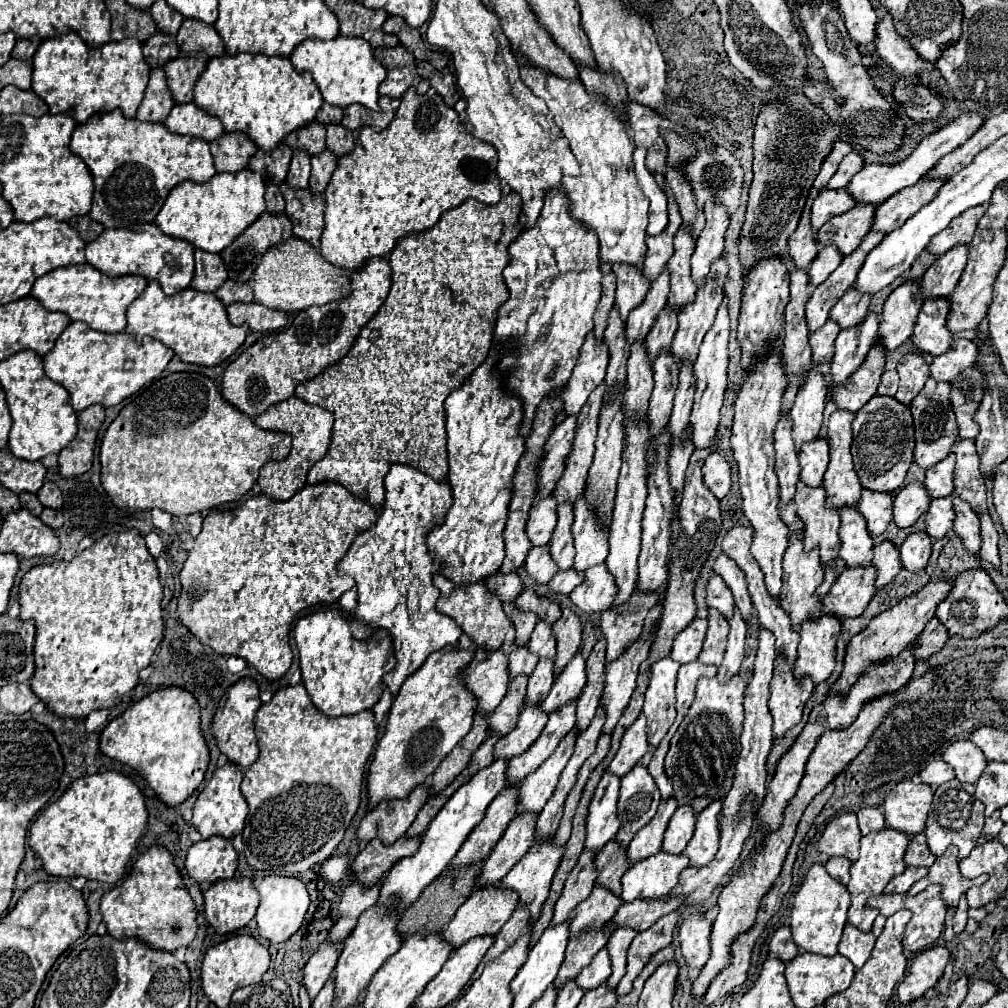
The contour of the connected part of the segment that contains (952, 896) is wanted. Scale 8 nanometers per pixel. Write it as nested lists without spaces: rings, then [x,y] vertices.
[[[950,846],[940,858],[936,858],[936,862],[930,866],[928,870],[928,876],[918,880],[912,888],[910,888],[910,894],[918,894],[922,890],[928,888],[928,884],[932,882],[938,882],[944,886],[944,900],[948,906],[956,906],[958,904],[958,898],[962,892],[966,892],[968,888],[972,886],[982,886],[984,882],[988,880],[988,876],[978,876],[974,880],[968,880],[960,874],[960,868],[958,868],[958,848],[956,846]]]

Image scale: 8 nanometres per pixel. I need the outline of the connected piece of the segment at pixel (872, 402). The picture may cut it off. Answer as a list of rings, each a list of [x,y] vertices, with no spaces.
[[[876,394],[856,412],[852,432],[854,432],[852,462],[862,488],[874,492],[898,490],[912,464],[914,452],[914,428],[910,408],[900,404],[896,398]]]

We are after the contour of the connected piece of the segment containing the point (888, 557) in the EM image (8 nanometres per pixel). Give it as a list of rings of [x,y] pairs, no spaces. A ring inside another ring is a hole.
[[[884,540],[884,542],[880,542],[878,546],[874,546],[872,566],[878,570],[874,588],[880,590],[880,588],[888,586],[888,584],[894,580],[894,576],[902,570],[898,548],[896,548],[890,540]]]

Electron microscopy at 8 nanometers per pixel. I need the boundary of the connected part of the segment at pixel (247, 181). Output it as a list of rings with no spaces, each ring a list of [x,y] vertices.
[[[242,170],[236,174],[222,172],[206,184],[182,182],[168,194],[154,224],[170,238],[180,238],[190,242],[194,248],[218,254],[266,210],[264,190],[264,176],[256,176],[252,170]]]

